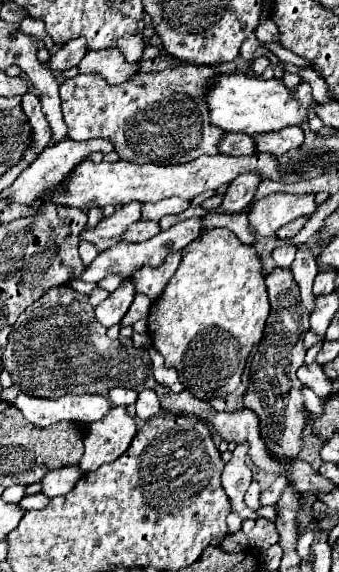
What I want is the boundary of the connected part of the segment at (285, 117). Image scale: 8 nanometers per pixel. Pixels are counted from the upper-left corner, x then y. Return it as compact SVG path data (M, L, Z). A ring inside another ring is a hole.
M221 74L217 86L207 98L207 104L211 104L211 124L223 128L225 132L243 134L279 132L287 126L303 126L317 106L315 98L311 96L311 86L307 82L299 82L295 90L289 90L277 78L265 80L247 74Z

